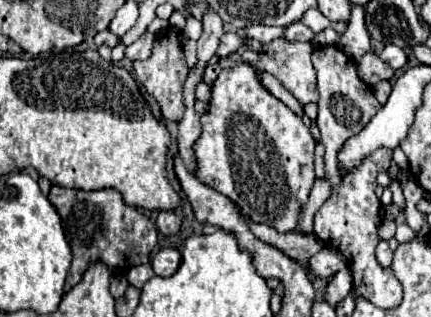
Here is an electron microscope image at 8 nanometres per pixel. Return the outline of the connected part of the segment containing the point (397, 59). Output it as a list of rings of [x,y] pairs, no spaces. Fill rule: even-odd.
[[[387,45],[387,47],[383,49],[383,53],[381,53],[381,59],[383,59],[393,71],[401,69],[401,67],[407,63],[407,55],[405,55],[405,51],[399,49],[397,45]]]

